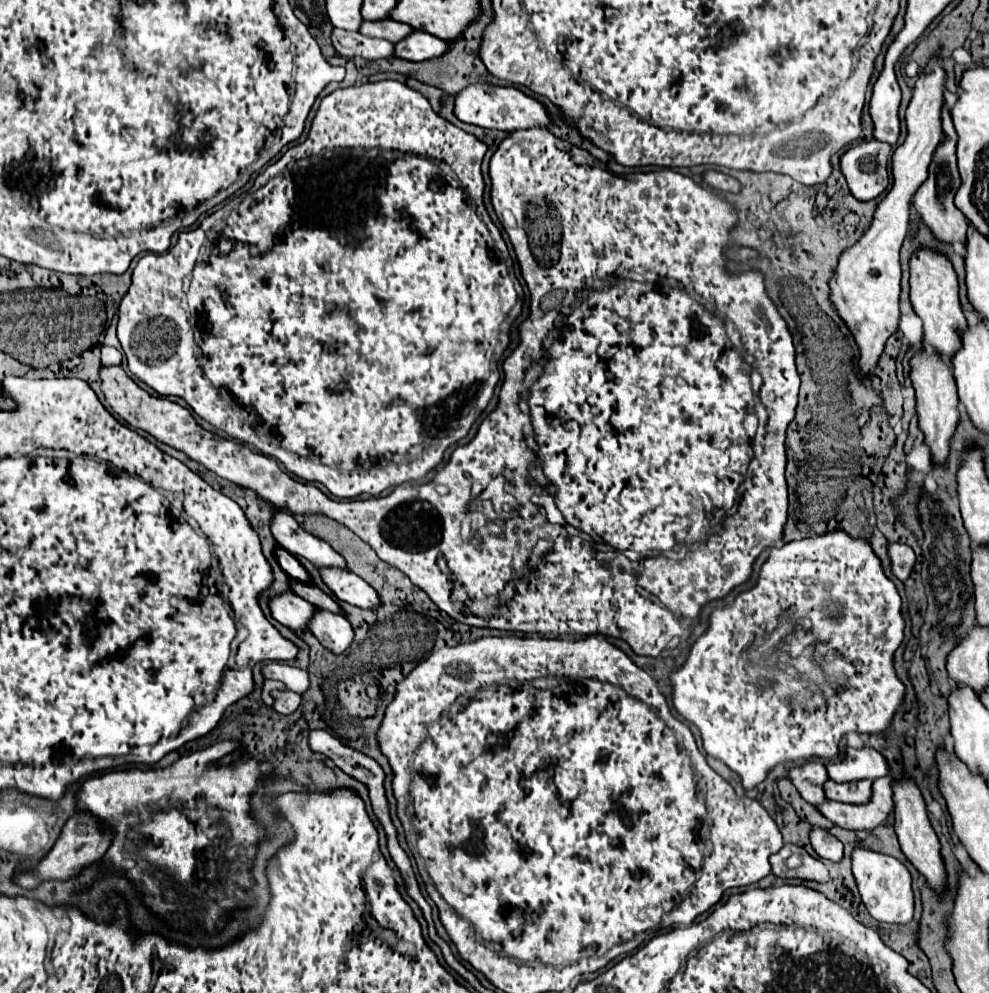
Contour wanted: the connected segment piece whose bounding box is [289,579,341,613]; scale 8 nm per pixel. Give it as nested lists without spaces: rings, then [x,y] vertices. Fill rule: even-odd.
[[[291,579],[289,587],[291,587],[293,593],[297,593],[299,597],[303,597],[303,599],[309,601],[311,605],[315,605],[315,607],[319,607],[319,609],[333,611],[333,613],[341,613],[339,605],[337,605],[329,595],[325,595],[321,589],[317,589],[317,587],[313,587],[313,585],[309,585],[309,583],[295,581],[295,579]]]

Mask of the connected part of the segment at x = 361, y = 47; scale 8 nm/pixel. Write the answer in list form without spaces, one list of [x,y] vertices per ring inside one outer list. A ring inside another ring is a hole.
[[[333,29],[331,31],[333,47],[339,55],[345,57],[365,57],[365,59],[383,59],[393,55],[393,43],[385,39],[365,37],[359,31],[343,31]]]

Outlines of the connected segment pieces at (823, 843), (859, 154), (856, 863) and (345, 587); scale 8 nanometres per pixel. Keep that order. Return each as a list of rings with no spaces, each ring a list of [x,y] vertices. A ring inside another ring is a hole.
[[[813,827],[809,841],[811,841],[811,847],[815,849],[815,853],[821,859],[829,859],[829,861],[841,861],[843,859],[843,845],[841,845],[841,841],[835,839],[827,829]]]
[[[863,141],[849,147],[839,163],[849,185],[849,191],[859,201],[871,201],[879,197],[889,185],[889,161],[893,149],[881,141]]]
[[[853,849],[851,869],[857,889],[861,893],[861,901],[873,919],[883,923],[909,923],[913,919],[911,875],[901,861],[871,849]]]
[[[319,569],[319,573],[323,583],[333,591],[339,601],[357,605],[361,609],[373,609],[379,605],[375,589],[355,573],[347,569]]]

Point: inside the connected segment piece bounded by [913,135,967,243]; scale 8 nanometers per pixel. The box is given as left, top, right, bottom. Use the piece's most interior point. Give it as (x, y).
(935, 199)

